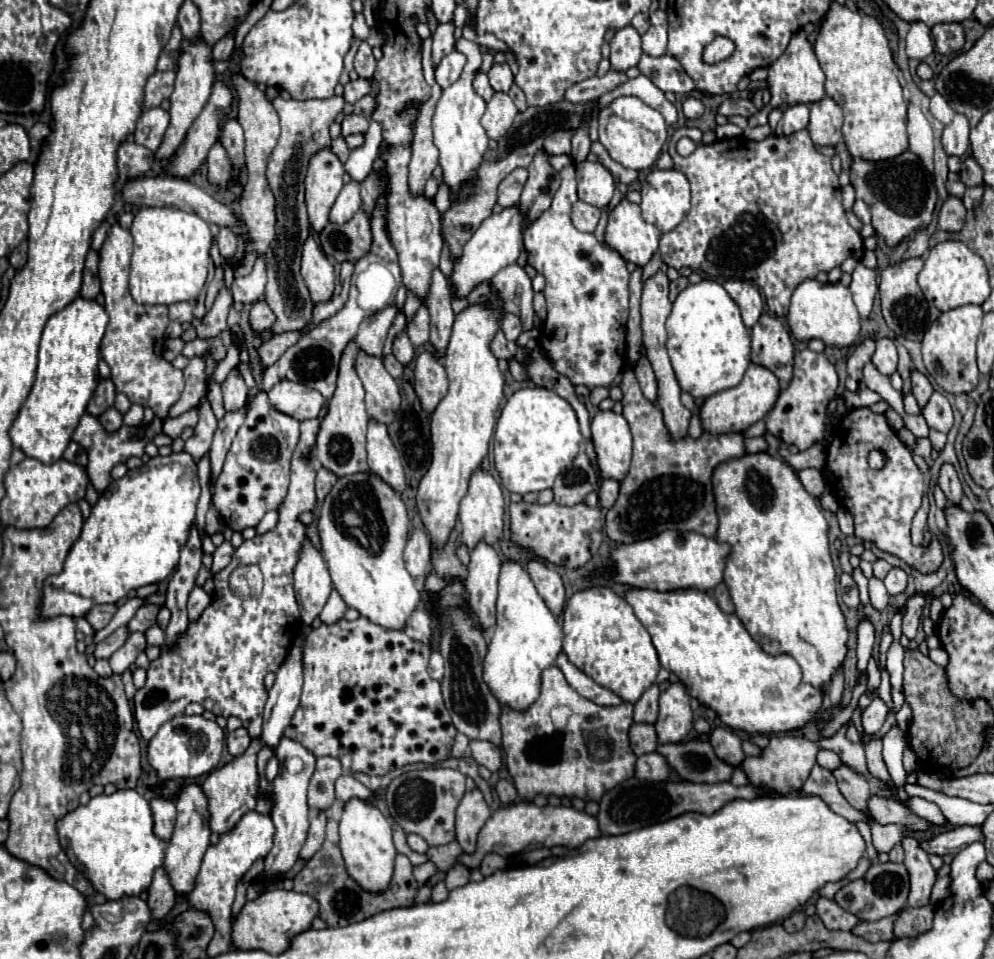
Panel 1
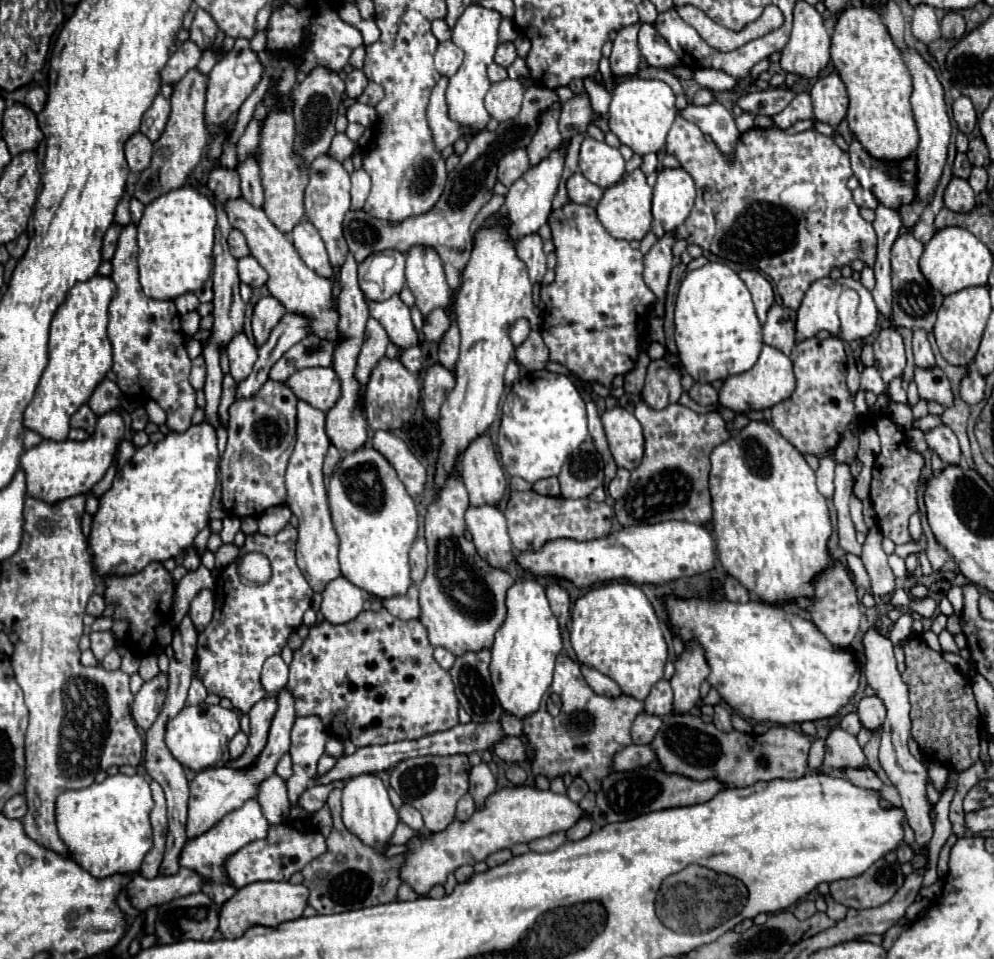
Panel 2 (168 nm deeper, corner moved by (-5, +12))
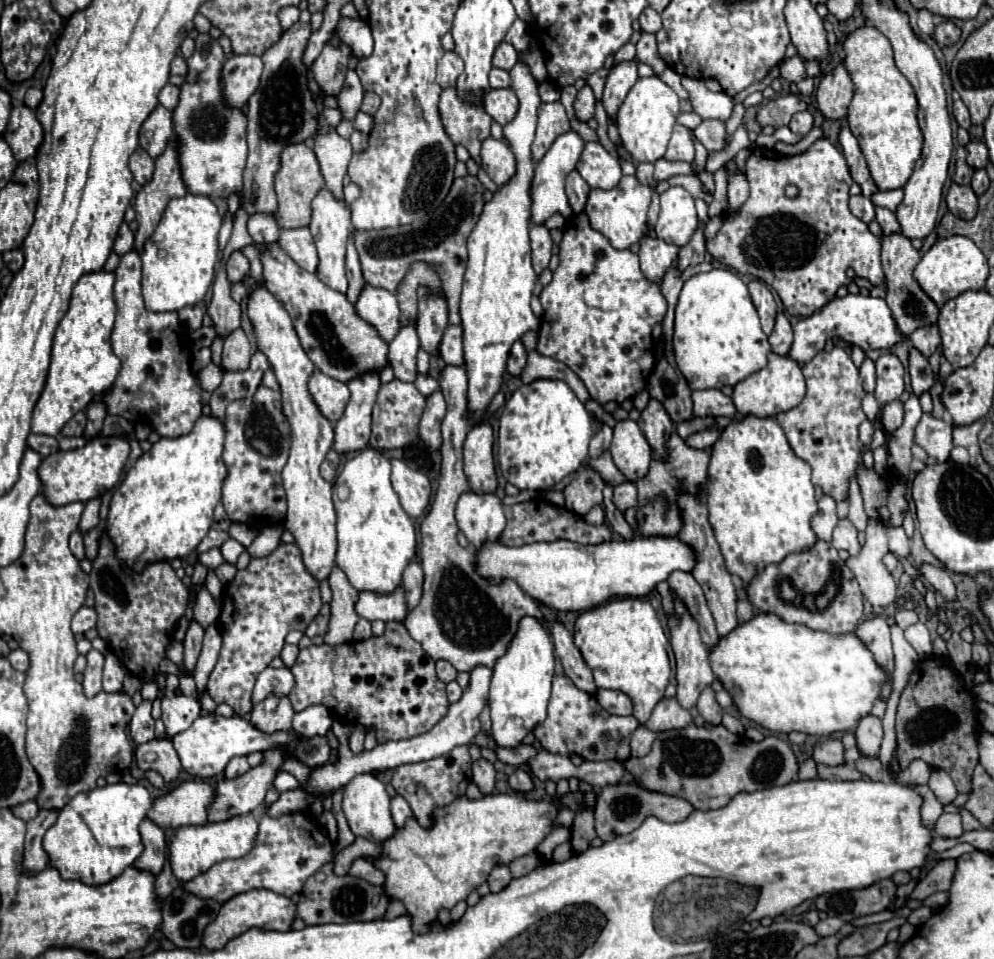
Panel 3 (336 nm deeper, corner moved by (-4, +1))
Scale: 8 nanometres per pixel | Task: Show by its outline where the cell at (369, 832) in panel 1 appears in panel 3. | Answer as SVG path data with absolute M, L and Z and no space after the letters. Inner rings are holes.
M370 773L356 775L346 787L344 787L344 803L342 803L344 815L348 819L348 825L354 835L374 839L374 841L384 841L394 835L396 825L390 815L390 797L386 793L384 783Z

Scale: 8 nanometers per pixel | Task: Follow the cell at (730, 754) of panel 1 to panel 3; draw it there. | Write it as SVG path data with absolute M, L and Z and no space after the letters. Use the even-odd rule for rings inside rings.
M706 687L706 689L700 693L696 707L698 707L700 715L702 715L710 725L720 725L720 721L722 721L722 707L718 705L712 687Z

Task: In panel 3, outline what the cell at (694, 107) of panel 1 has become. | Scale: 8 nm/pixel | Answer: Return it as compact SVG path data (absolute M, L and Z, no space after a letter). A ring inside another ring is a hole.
M682 77L682 87L690 93L690 103L702 119L718 119L724 123L730 119L734 105L732 97L728 97L724 91L708 91L702 79L692 77Z

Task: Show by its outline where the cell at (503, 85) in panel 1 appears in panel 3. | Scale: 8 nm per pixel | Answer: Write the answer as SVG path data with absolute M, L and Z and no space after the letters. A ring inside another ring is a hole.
M502 41L502 43L496 47L496 51L494 51L492 65L510 71L510 69L516 65L516 61L518 61L518 53L516 53L516 49L514 49L510 43Z

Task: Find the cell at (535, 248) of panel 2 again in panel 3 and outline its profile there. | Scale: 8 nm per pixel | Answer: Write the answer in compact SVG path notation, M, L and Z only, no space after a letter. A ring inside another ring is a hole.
M532 225L530 227L530 243L532 243L532 265L536 273L548 267L552 255L552 237L546 225Z

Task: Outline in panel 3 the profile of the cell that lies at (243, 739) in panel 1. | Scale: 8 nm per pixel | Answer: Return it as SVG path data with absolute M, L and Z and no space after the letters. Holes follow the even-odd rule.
M234 757L234 759L226 765L224 775L226 775L226 779L236 779L236 777L244 775L248 769L250 769L250 765L248 765L246 757Z

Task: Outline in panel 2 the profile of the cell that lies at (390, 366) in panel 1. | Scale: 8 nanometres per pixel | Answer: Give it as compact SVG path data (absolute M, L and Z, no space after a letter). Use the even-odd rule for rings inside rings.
M411 346L411 348L403 350L401 356L399 356L399 360L401 360L401 364L403 364L409 372L417 374L417 372L421 370L421 350L419 350L419 346Z

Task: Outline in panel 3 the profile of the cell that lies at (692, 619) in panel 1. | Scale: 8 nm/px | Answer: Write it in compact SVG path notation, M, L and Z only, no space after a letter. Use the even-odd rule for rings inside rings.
M760 613L720 639L718 647L710 651L710 663L712 671L724 683L724 689L732 693L740 713L776 733L802 731L806 735L832 735L850 731L862 717L870 715L888 679L888 673L872 657L872 651L854 633L834 635L814 631L806 625L786 623L772 613Z

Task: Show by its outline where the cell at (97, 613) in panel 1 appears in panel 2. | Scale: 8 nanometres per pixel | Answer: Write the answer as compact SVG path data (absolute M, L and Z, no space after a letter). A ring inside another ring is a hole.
M93 594L91 598L89 598L89 604L87 604L87 614L91 614L91 616L101 616L103 614L103 610L107 608L107 602L105 602L105 598L103 596L99 596L99 594Z

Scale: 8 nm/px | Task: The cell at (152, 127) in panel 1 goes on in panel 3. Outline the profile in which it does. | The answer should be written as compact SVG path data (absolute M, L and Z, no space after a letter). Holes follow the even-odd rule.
M156 105L156 109L142 123L140 147L146 149L152 159L156 159L158 155L162 155L162 151L166 149L166 145L170 143L172 137L174 137L172 113L166 107Z

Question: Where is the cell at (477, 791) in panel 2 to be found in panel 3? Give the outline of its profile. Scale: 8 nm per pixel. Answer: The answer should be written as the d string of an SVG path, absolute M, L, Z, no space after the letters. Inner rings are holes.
M478 759L472 763L472 779L474 783L480 787L482 793L492 793L494 789L494 781L496 781L496 771L494 771L494 765L488 763L486 759Z

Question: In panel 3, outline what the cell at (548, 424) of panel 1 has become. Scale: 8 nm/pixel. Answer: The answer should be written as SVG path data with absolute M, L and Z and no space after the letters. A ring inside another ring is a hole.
M538 379L522 385L506 401L498 431L498 463L508 483L522 489L550 489L588 459L592 419L564 381Z

